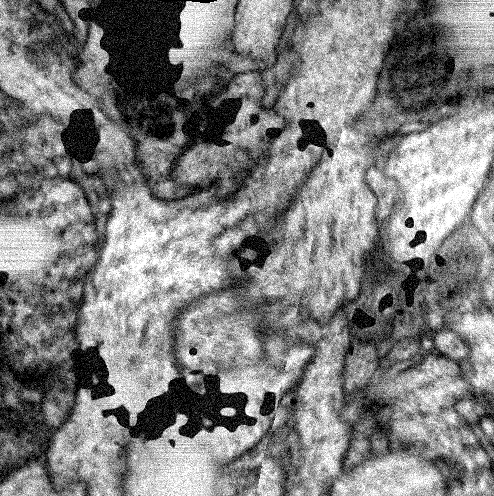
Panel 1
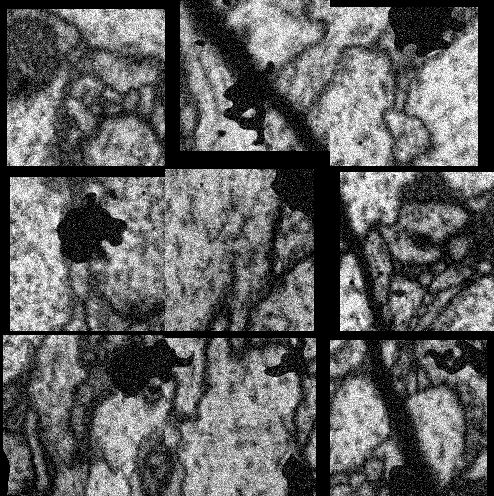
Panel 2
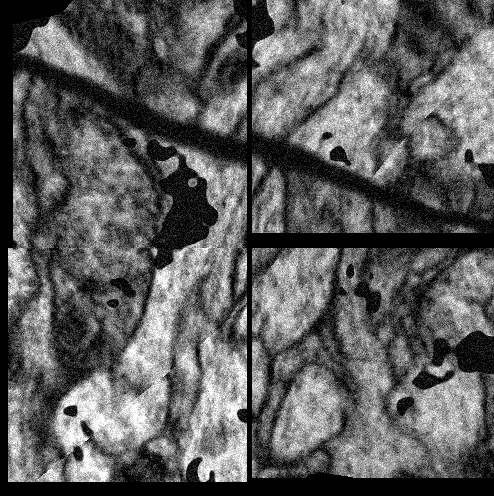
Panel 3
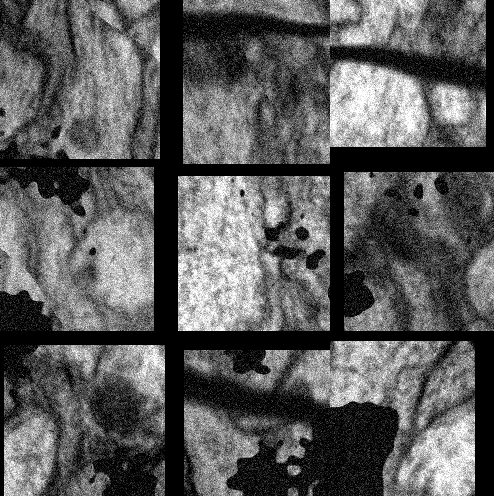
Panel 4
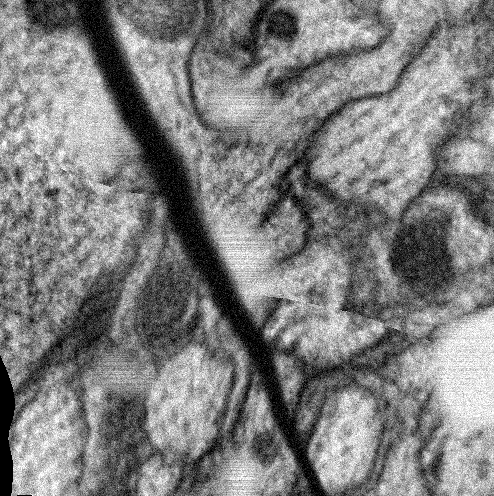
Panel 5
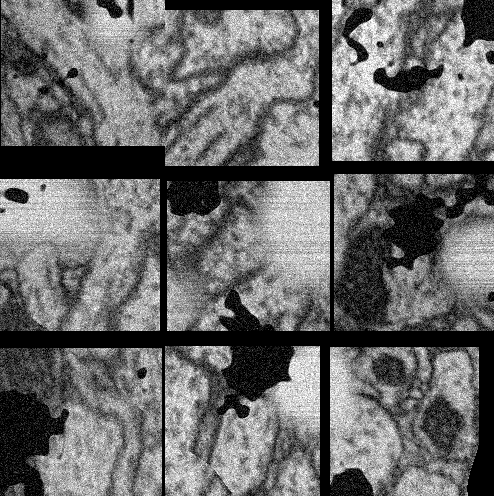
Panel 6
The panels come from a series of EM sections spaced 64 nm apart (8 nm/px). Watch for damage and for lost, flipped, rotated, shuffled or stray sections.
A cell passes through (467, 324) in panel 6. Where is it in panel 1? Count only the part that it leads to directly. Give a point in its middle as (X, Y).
(450, 345)

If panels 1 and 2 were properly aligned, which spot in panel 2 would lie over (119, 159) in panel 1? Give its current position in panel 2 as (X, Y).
(204, 53)

